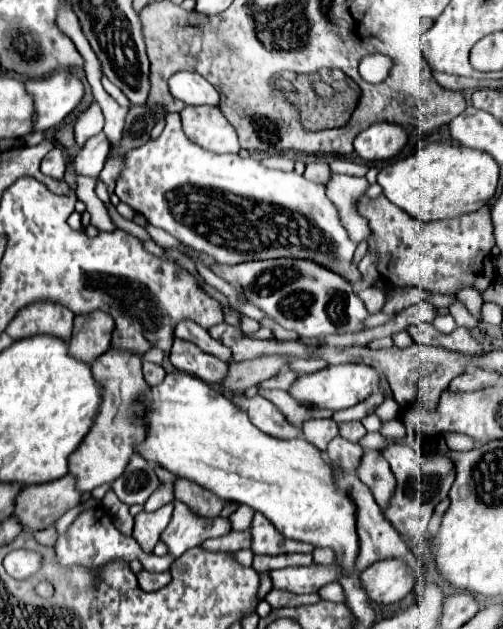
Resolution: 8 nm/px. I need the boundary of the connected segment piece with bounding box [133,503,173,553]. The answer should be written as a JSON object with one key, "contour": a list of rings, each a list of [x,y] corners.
{"contour":[[[167,503],[165,507],[147,513],[141,511],[139,515],[135,515],[135,527],[133,527],[133,539],[137,539],[139,547],[145,553],[153,553],[153,547],[159,543],[161,533],[165,531],[165,527],[171,521],[171,513],[173,513],[173,503]]]}

